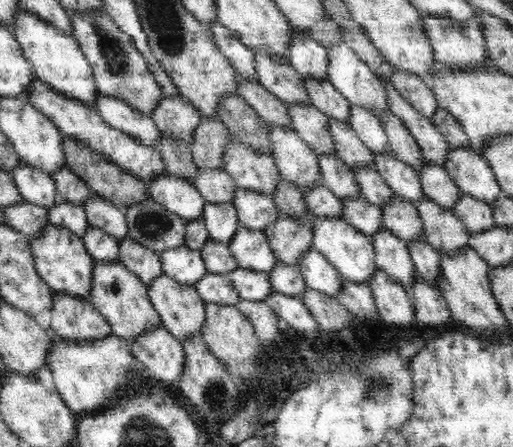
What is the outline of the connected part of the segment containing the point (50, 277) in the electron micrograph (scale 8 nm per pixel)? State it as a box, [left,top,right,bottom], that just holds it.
[29,224,93,299]

